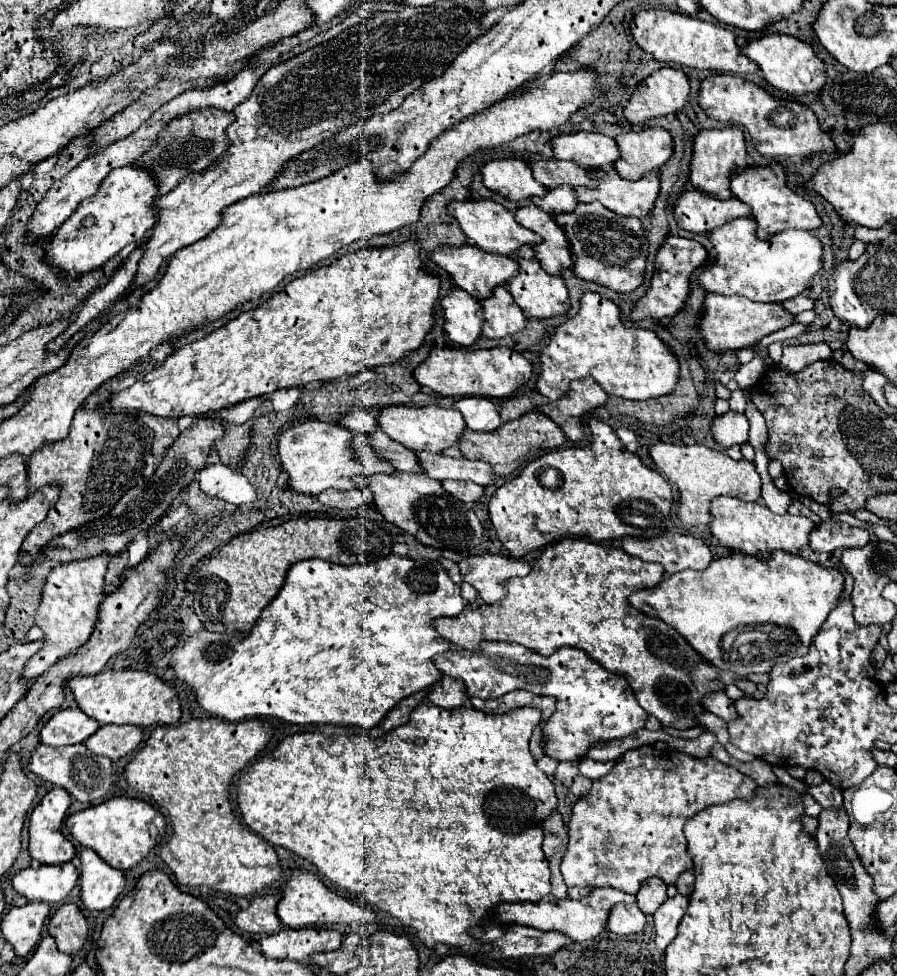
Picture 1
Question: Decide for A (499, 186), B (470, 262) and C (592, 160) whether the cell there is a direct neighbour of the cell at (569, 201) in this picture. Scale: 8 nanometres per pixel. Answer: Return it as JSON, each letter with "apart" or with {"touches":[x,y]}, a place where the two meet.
{"A":{"touches":[540,196]},"B":"apart","C":"apart"}

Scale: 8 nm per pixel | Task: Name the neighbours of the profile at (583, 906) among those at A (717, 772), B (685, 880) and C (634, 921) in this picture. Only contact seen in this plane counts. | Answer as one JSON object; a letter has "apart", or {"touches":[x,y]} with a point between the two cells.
{"A":{"touches":[615,889]},"B":"apart","C":{"touches":[616,905]}}

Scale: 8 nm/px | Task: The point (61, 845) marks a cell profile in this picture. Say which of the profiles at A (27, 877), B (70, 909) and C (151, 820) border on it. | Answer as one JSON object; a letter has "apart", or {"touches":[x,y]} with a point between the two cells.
{"A":{"touches":[55,864]},"B":"apart","C":{"touches":[72,839]}}

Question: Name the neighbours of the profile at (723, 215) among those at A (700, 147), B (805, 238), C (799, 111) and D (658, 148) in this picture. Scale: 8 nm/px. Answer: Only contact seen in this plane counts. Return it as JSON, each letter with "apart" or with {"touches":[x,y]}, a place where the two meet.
{"A":{"touches":[709,194]},"B":{"touches":[728,222]},"C":"apart","D":"apart"}

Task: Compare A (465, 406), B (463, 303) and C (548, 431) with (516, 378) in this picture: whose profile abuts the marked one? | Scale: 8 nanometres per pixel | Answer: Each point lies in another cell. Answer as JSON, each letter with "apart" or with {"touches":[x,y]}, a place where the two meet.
{"A":{"touches":[476,395]},"B":{"touches":[463,347]},"C":"apart"}

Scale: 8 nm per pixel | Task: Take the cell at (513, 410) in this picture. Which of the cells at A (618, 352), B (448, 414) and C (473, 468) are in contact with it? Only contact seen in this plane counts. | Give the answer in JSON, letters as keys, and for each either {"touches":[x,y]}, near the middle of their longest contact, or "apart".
{"A":{"touches":[543,395]},"B":"apart","C":"apart"}

